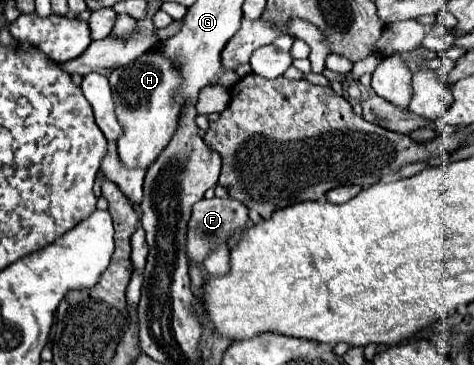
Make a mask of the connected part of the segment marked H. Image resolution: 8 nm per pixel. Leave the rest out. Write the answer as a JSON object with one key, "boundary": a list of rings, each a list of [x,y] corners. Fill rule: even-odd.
{"boundary":[[[152,50],[142,54],[128,66],[116,68],[110,74],[110,88],[116,104],[116,116],[122,124],[122,136],[118,138],[118,156],[126,168],[148,168],[160,152],[172,140],[182,110],[182,100],[174,98],[174,90],[180,86],[178,68]]]}

